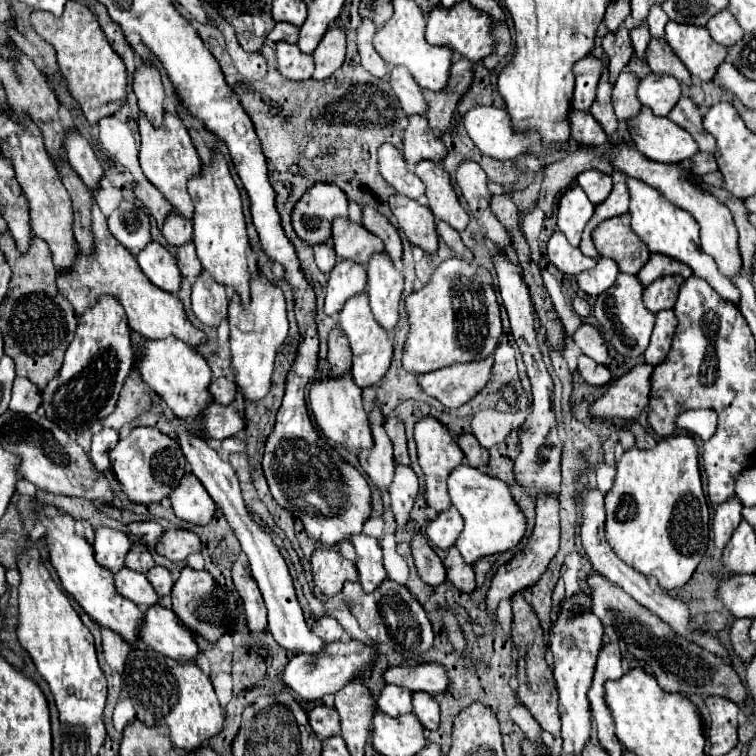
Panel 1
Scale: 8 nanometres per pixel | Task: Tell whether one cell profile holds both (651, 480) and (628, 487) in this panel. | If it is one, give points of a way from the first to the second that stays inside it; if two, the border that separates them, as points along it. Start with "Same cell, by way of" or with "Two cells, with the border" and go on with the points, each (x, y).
Same cell, by way of (639, 486)

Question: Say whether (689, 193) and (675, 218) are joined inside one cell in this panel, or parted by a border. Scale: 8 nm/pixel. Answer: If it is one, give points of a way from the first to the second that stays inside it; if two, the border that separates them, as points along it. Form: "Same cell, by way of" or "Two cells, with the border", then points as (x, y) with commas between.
Two cells, with the border (636, 178), (658, 190), (675, 207), (682, 208), (683, 211), (689, 212), (694, 217), (695, 223), (698, 223), (699, 226), (700, 246), (712, 259)

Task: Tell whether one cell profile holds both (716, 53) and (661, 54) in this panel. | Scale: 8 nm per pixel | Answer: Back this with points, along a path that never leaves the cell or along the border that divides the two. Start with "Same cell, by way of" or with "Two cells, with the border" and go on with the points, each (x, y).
Two cells, with the border (665, 39), (669, 47), (674, 51), (674, 54), (686, 66), (693, 79)

